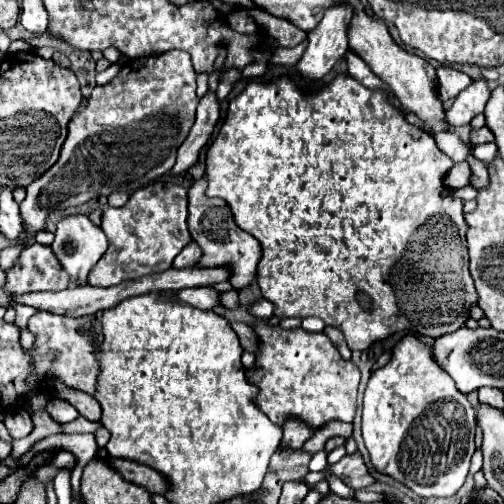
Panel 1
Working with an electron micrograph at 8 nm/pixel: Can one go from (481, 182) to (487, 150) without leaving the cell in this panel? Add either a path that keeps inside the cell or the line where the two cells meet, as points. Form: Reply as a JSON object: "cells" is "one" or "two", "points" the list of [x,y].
{"cells":"two","points":[[472,152],[476,160],[485,163]]}

